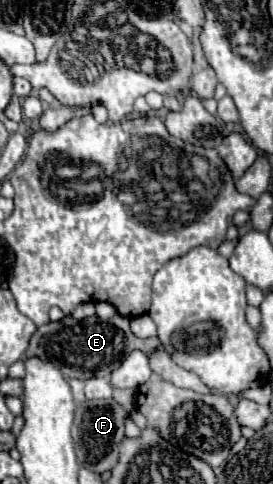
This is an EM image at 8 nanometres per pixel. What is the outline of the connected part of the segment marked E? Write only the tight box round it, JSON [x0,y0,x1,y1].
[26,314,160,380]

